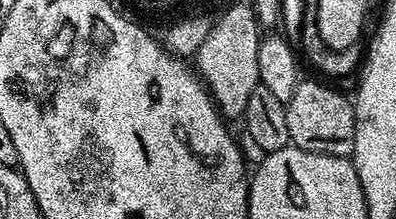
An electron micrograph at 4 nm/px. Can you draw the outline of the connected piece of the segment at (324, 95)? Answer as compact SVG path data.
M298 81L295 88L295 96L285 103L285 115L287 116L287 136L290 143L298 146L301 150L315 152L316 154L326 154L327 156L339 156L340 158L349 158L355 148L355 106L345 94L340 94L336 90L336 85L327 84L324 86L321 82Z

